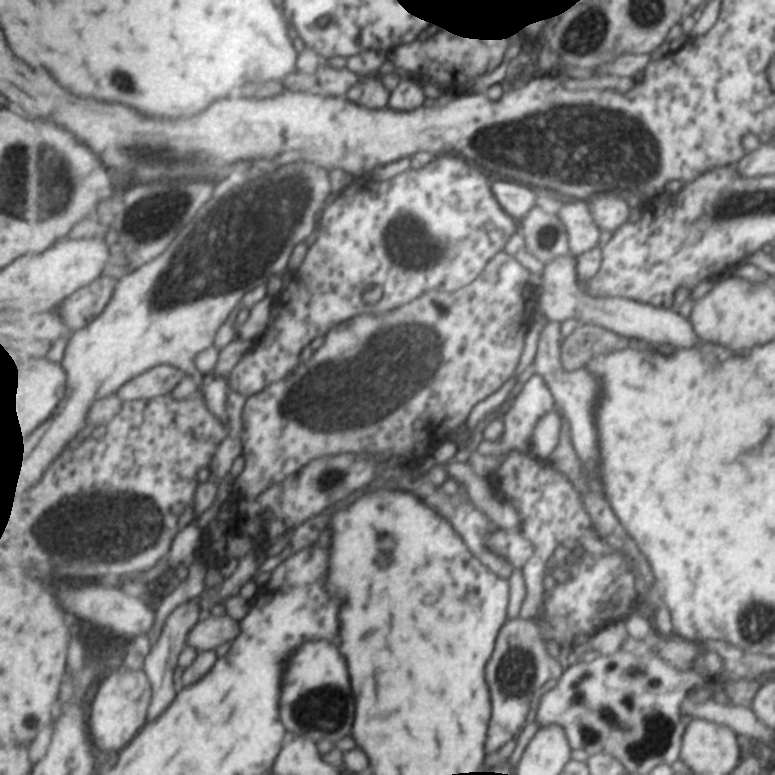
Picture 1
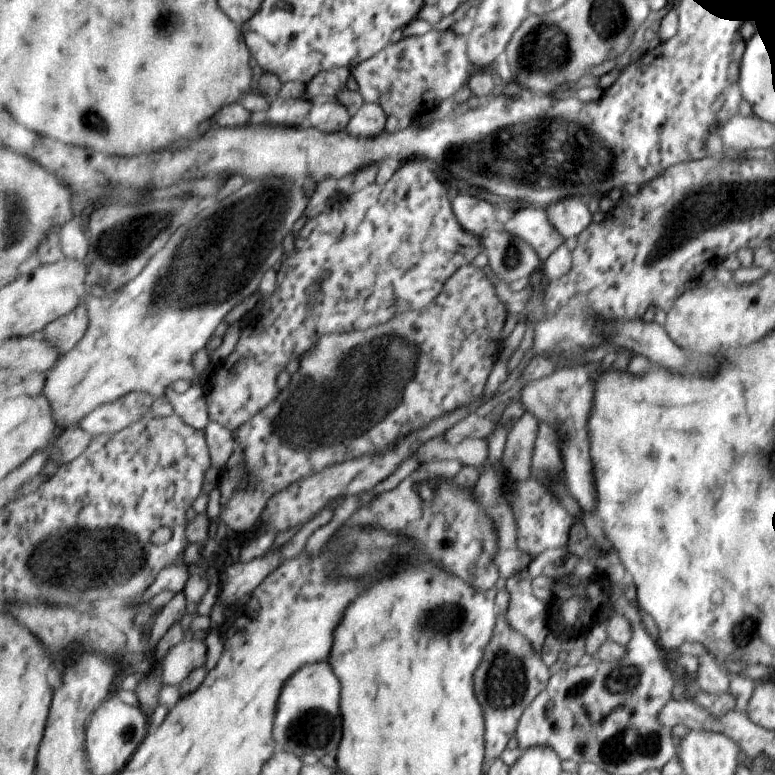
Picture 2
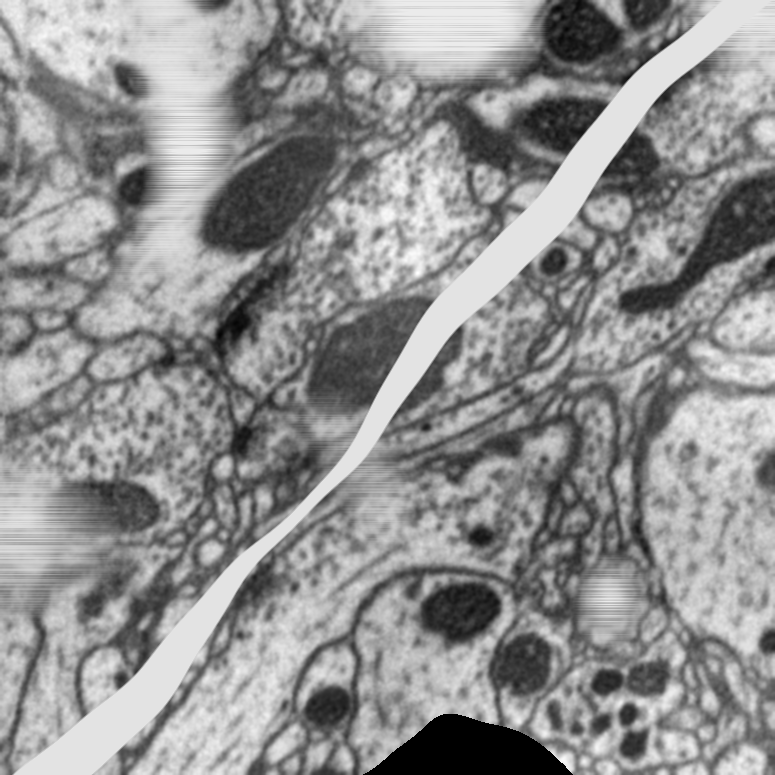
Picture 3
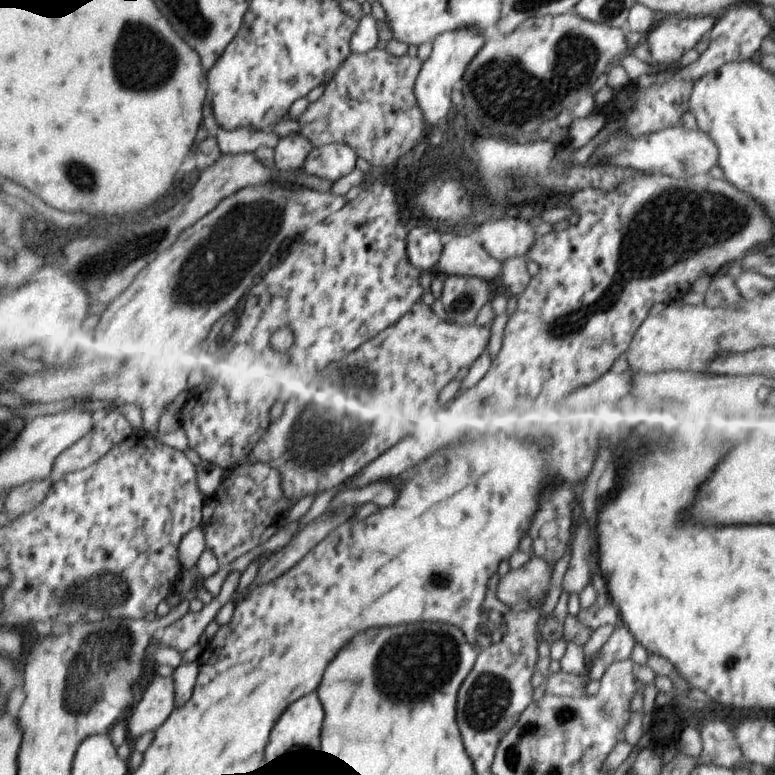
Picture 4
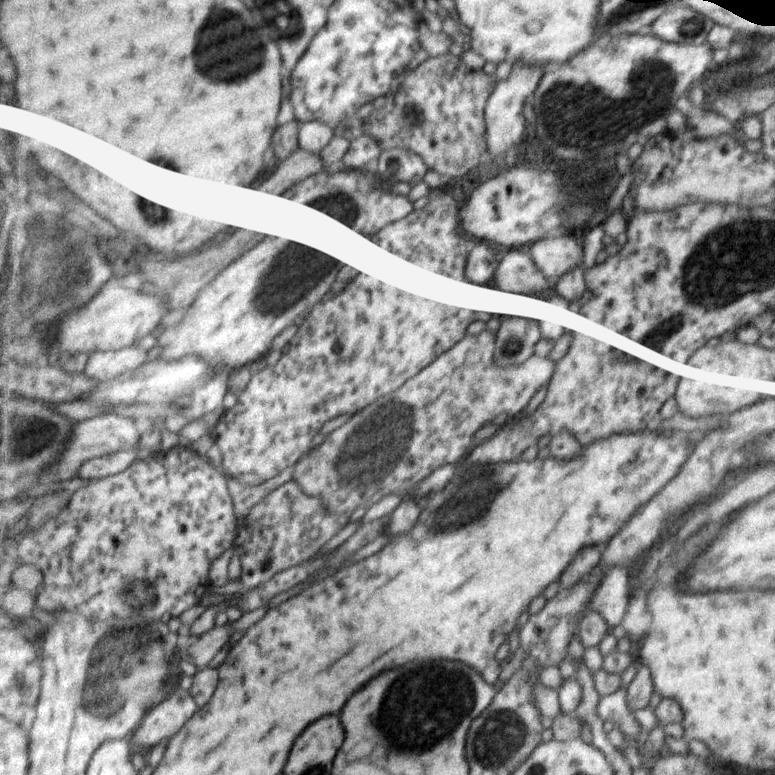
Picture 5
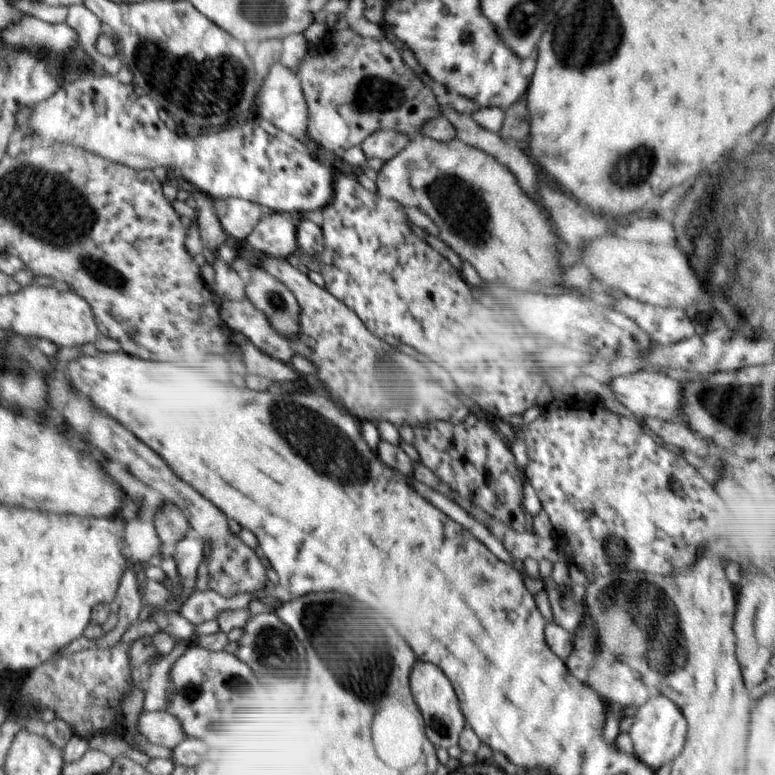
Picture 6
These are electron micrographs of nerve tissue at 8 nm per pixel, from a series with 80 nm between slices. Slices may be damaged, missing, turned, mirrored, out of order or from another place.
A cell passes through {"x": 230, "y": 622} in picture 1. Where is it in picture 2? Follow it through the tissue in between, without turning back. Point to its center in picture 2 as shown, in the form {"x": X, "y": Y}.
{"x": 182, "y": 661}

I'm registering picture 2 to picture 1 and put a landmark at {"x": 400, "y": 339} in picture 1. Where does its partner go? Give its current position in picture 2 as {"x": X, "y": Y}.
{"x": 371, "y": 358}

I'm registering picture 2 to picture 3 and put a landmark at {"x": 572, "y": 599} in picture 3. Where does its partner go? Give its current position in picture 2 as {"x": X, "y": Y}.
{"x": 548, "y": 605}

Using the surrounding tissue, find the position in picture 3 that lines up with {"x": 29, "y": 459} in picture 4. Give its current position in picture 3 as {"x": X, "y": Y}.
{"x": 58, "y": 365}

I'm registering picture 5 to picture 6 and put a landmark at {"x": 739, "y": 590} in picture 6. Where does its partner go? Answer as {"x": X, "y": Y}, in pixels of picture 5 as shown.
{"x": 32, "y": 625}

